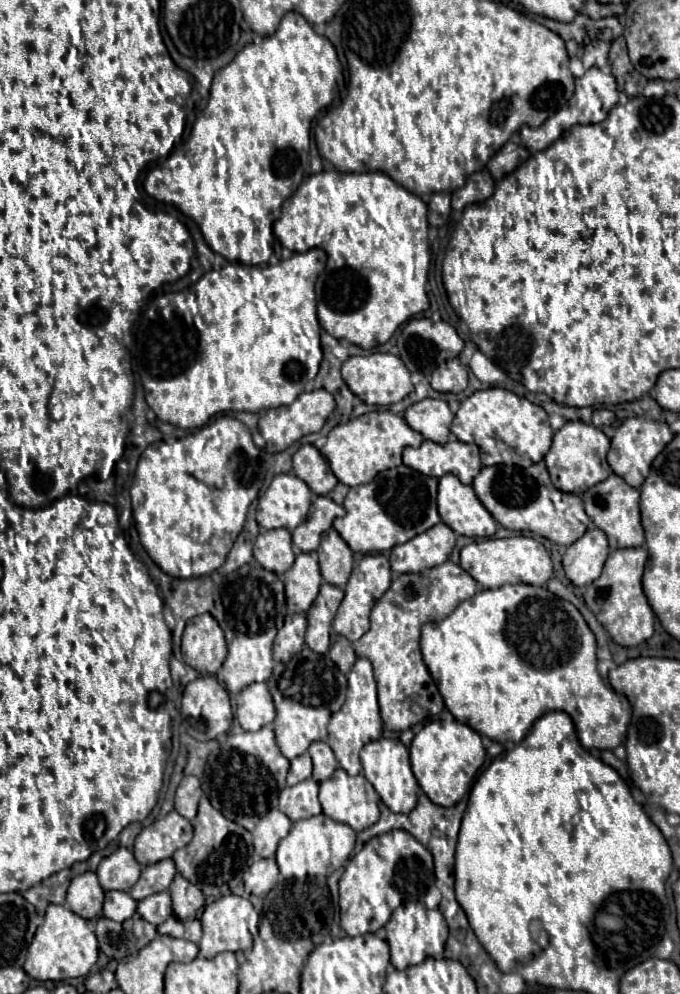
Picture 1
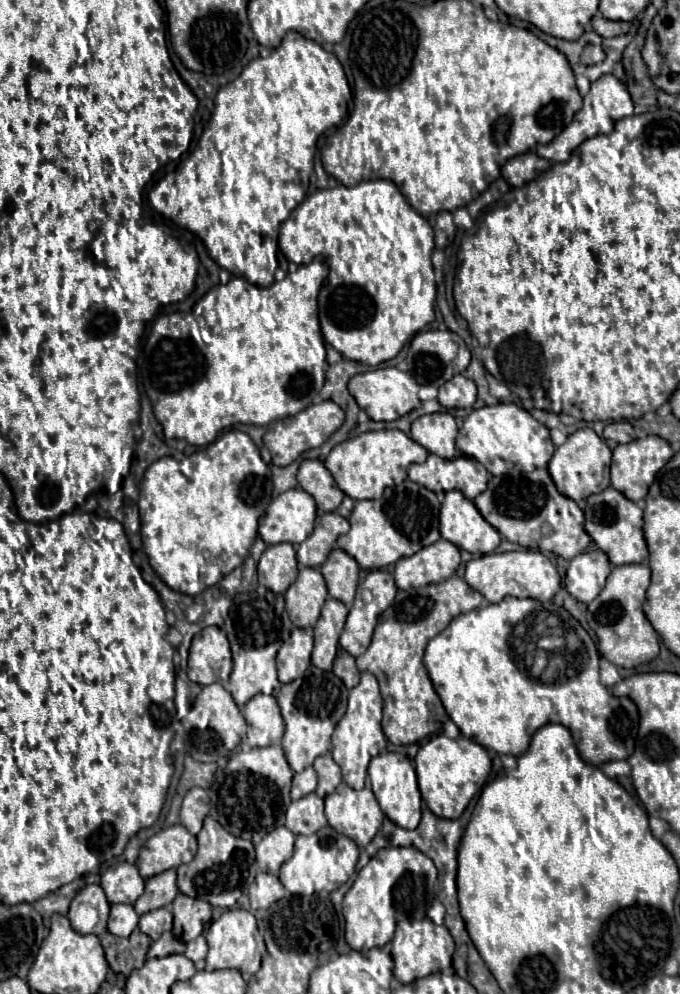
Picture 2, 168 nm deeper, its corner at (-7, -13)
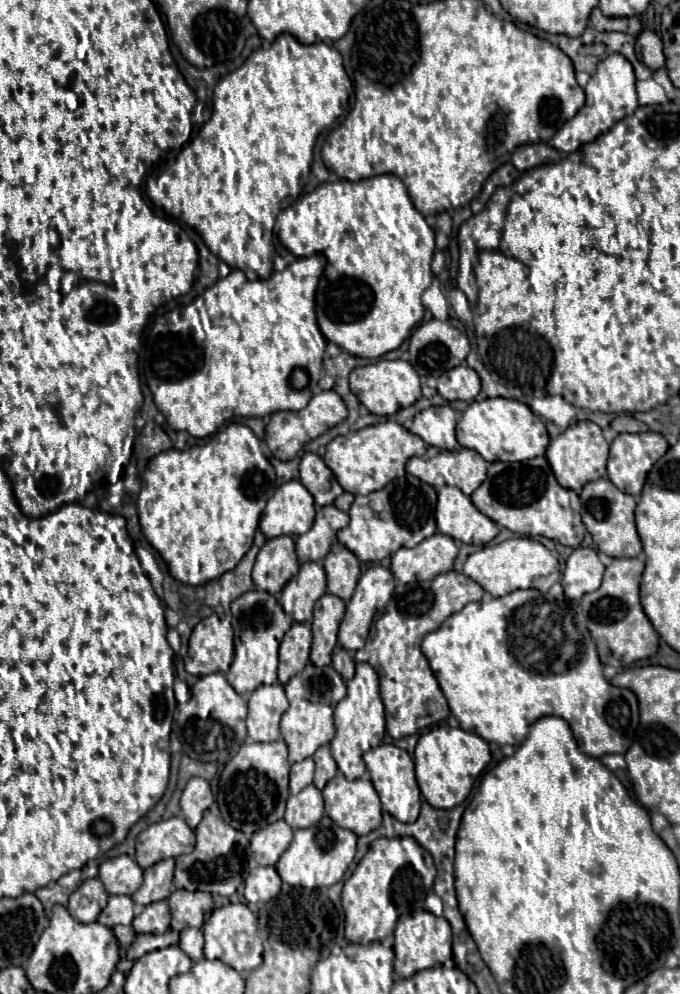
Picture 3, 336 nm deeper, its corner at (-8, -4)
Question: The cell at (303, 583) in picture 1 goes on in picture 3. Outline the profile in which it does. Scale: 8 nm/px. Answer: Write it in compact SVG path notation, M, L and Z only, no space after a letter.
M301 563L299 573L281 593L281 605L289 617L307 623L313 619L315 601L327 591L325 571L319 563Z

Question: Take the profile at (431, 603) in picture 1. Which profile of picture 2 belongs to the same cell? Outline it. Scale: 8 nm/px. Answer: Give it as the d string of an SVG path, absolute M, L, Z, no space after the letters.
M452 576L446 582L430 584L418 590L398 590L394 604L382 614L378 632L374 630L372 644L362 656L356 658L356 664L362 672L372 672L380 684L384 698L382 730L392 744L414 744L426 736L442 732L448 722L448 714L422 662L424 648L430 638L450 624L452 618L476 610L482 602L484 598L480 592L470 588L462 578Z

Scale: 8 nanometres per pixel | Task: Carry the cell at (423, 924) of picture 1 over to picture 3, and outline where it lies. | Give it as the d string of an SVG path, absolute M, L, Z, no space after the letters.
M413 911L401 915L395 929L395 973L399 977L411 977L415 971L437 967L452 957L451 926L447 919L435 917L429 911Z

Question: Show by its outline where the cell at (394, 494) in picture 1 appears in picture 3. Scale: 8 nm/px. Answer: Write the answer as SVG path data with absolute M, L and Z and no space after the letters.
M405 475L403 479L395 479L379 491L357 495L349 509L351 523L337 533L337 539L341 545L353 551L359 561L381 561L401 547L419 545L425 537L437 531L435 505L435 489L413 475Z

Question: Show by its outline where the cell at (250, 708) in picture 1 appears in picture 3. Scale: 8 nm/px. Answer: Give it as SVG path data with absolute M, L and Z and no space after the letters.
M263 685L257 687L249 697L249 715L247 731L253 741L277 741L281 737L279 721L287 711L289 703L283 691L283 685Z

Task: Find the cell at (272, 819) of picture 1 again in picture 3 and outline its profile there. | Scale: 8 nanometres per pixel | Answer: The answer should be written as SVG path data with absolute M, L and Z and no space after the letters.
M279 819L253 835L251 851L259 865L275 865L281 853L289 847L291 839L293 839L293 829L287 827L283 819Z

